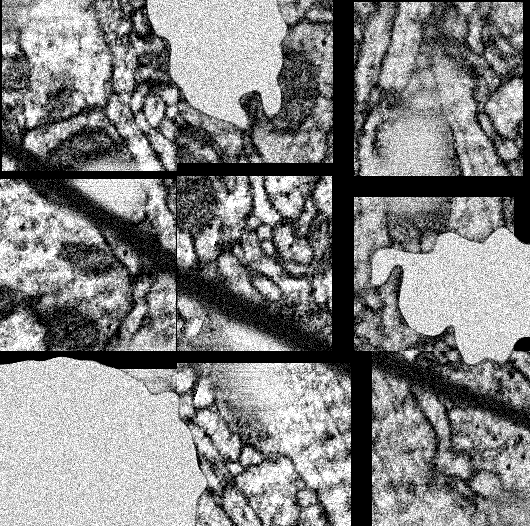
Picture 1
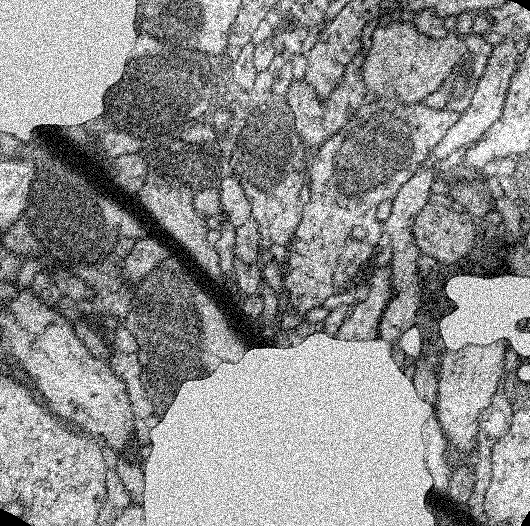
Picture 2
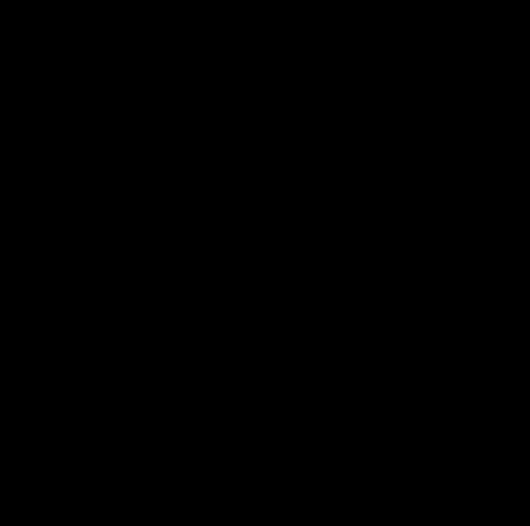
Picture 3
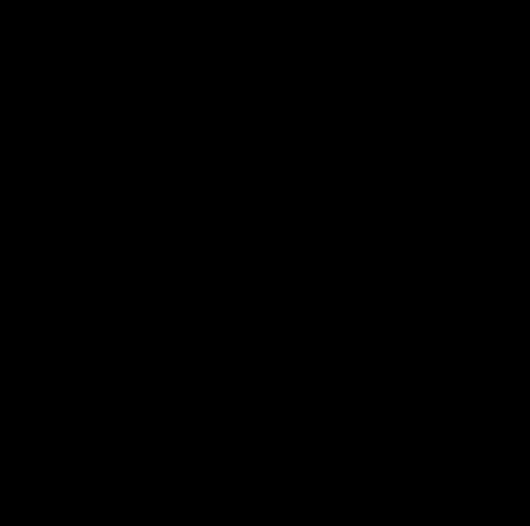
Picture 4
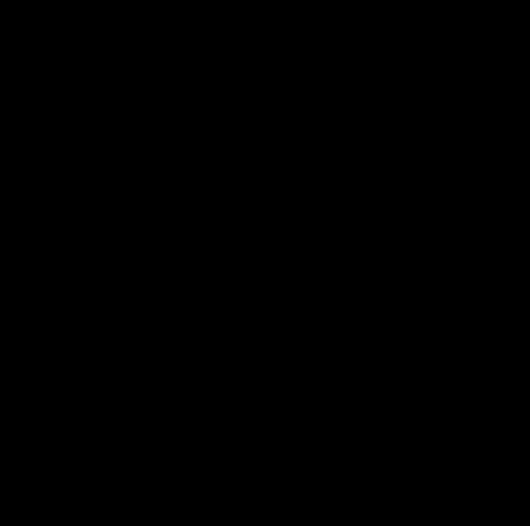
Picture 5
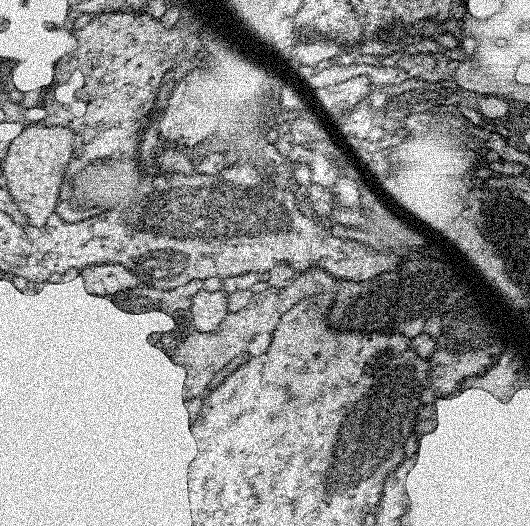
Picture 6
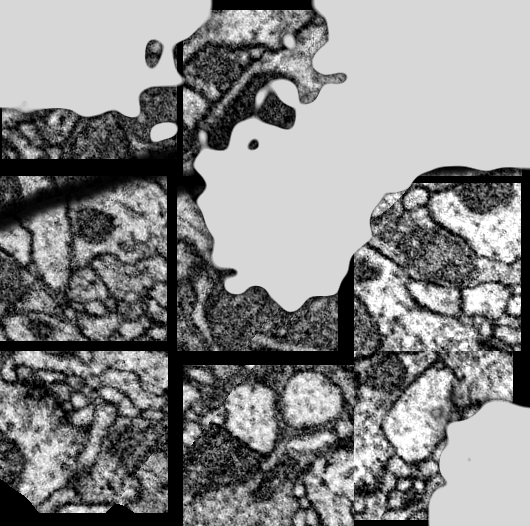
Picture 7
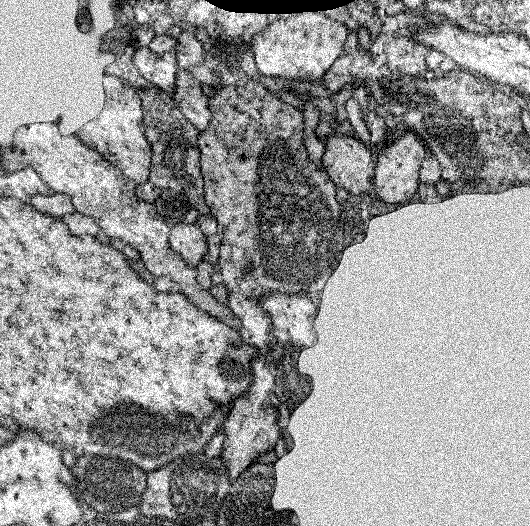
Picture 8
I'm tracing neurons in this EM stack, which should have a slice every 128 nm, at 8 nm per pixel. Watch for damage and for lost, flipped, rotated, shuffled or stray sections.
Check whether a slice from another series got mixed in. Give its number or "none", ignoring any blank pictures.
none

